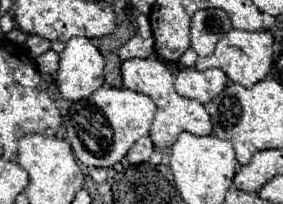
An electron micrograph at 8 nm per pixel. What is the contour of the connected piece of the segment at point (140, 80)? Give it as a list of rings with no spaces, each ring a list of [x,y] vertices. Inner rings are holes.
[[[153,58],[125,60],[123,62],[123,84],[129,90],[147,94],[155,102],[157,114],[153,120],[151,138],[157,148],[171,146],[181,132],[191,132],[191,134],[199,134],[199,136],[211,134],[211,116],[209,116],[207,108],[203,104],[199,104],[197,100],[187,100],[187,98],[179,96],[173,88],[173,76],[167,72],[167,68],[159,60],[153,60]]]

